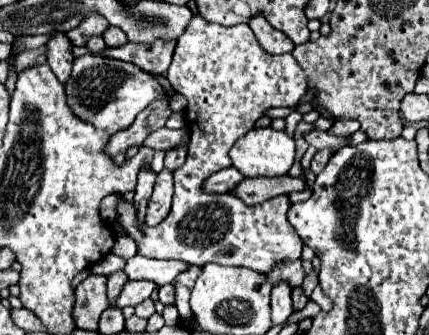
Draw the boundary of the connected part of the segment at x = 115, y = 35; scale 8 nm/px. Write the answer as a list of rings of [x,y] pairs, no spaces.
[[[109,25],[109,29],[103,33],[103,39],[105,39],[105,43],[109,47],[119,47],[119,45],[125,45],[127,43],[125,33],[121,33],[121,29],[117,29],[113,25]]]

